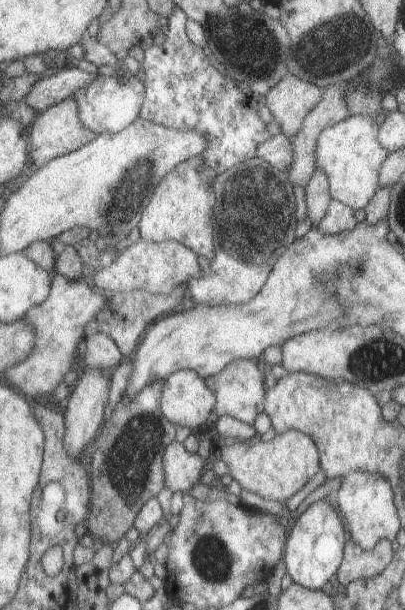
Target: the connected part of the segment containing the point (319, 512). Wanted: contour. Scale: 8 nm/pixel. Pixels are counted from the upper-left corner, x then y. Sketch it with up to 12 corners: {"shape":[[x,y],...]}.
{"shape":[[328,501],[294,523],[286,571],[312,591],[344,561],[346,523]]}

